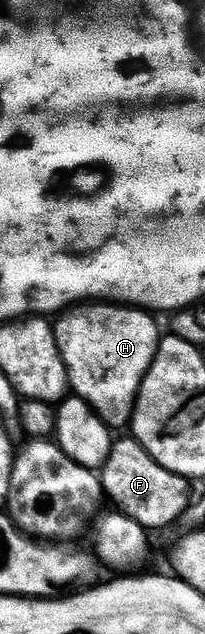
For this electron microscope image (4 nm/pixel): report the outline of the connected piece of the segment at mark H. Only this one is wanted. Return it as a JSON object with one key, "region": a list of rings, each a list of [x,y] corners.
{"region":[[[96,301],[89,307],[92,307],[89,311],[76,309],[61,314],[57,318],[61,319],[54,323],[60,356],[68,370],[68,386],[75,398],[84,399],[96,410],[108,428],[127,428],[132,421],[142,381],[156,356],[162,332],[147,310],[113,305],[107,301]]]}

